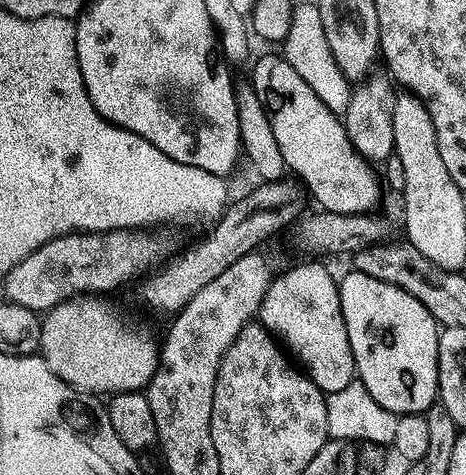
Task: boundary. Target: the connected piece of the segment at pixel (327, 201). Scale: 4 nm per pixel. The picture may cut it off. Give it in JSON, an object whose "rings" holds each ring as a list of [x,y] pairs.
{"rings":[[[284,55],[261,56],[257,61],[254,59],[253,80],[251,86],[267,114],[267,122],[271,122],[271,131],[275,134],[275,142],[279,142],[279,151],[283,153],[283,162],[286,169],[304,187],[308,193],[317,199],[318,209],[334,212],[335,214],[359,214],[360,212],[373,212],[376,204],[381,200],[383,184],[375,173],[374,165],[364,160],[351,146],[351,142],[345,133],[345,126],[340,115],[337,116],[329,104],[324,104],[319,99],[319,94],[299,78],[291,62],[287,62]]]}

